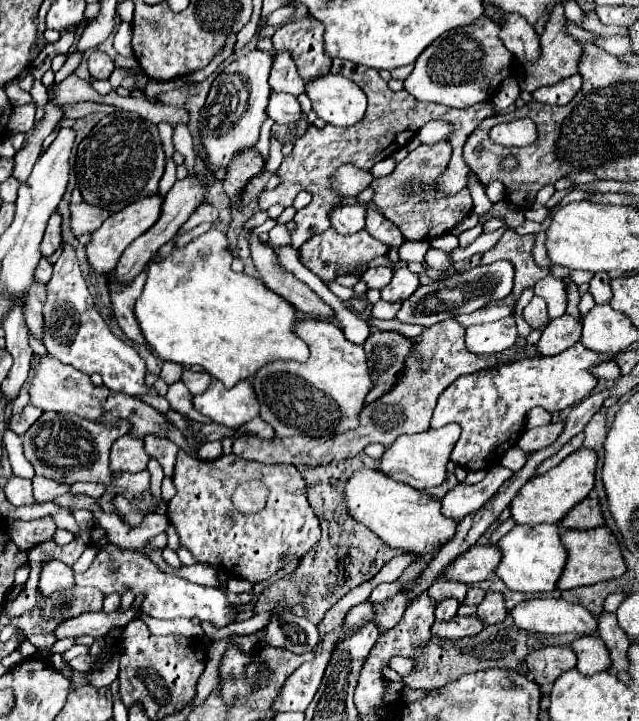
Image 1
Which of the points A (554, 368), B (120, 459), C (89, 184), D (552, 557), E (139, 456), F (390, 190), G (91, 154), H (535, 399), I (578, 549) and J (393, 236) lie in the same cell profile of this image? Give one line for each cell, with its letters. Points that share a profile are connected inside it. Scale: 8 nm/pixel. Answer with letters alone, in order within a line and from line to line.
A H
B E
C G
D
F
I
J

